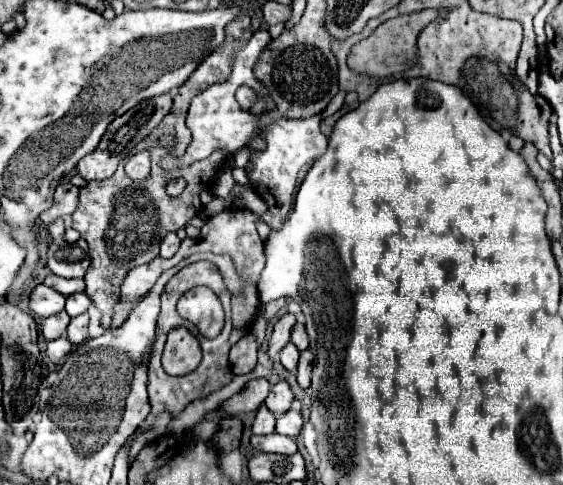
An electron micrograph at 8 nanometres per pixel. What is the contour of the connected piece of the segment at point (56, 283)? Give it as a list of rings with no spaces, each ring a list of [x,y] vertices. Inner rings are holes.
[[[48,275],[44,279],[44,283],[52,289],[56,289],[58,293],[62,293],[64,297],[70,297],[74,293],[82,293],[84,291],[84,279],[64,279],[64,277],[58,277],[58,275]]]

